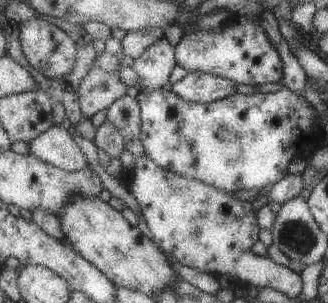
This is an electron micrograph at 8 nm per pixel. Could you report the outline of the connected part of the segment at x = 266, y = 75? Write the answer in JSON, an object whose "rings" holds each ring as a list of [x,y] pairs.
{"rings":[[[234,17],[233,23],[220,32],[185,32],[176,46],[178,65],[188,73],[208,72],[228,78],[236,84],[250,84],[255,87],[270,83],[279,87],[284,80],[284,62],[272,40],[264,32],[261,18]]]}

